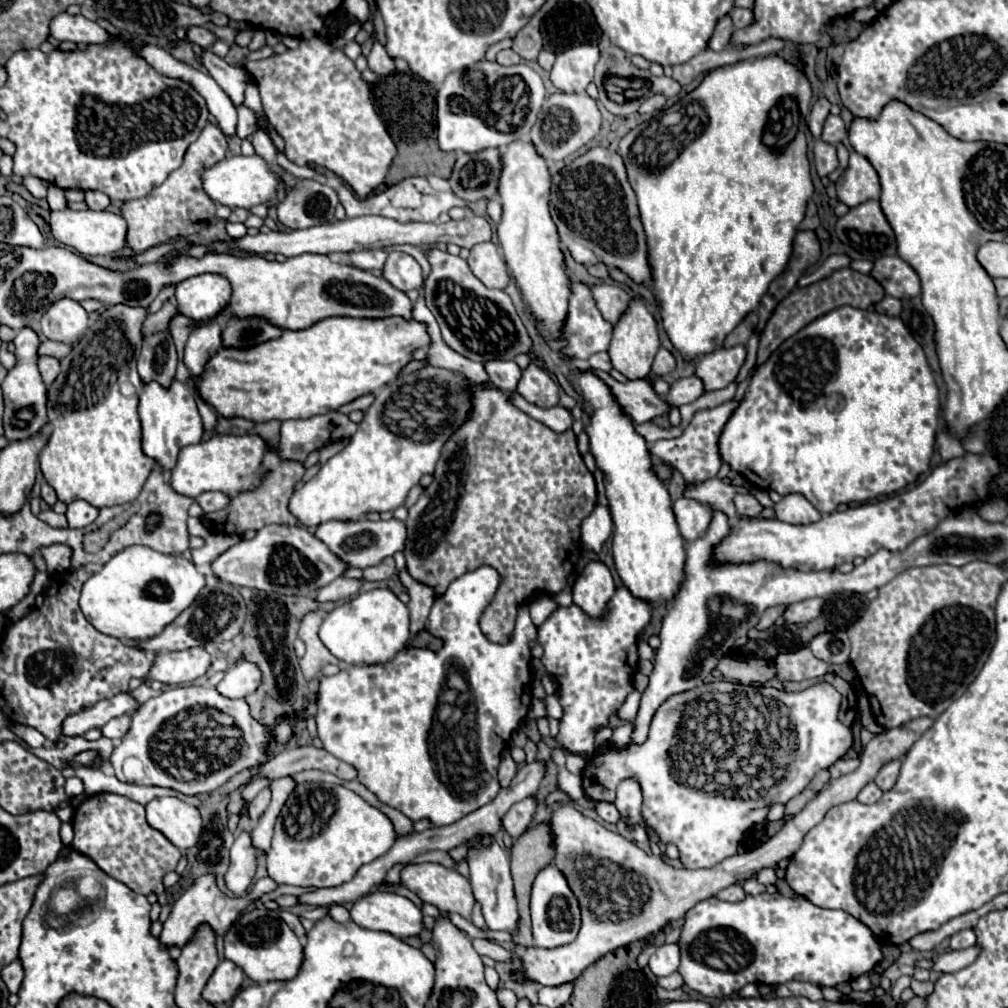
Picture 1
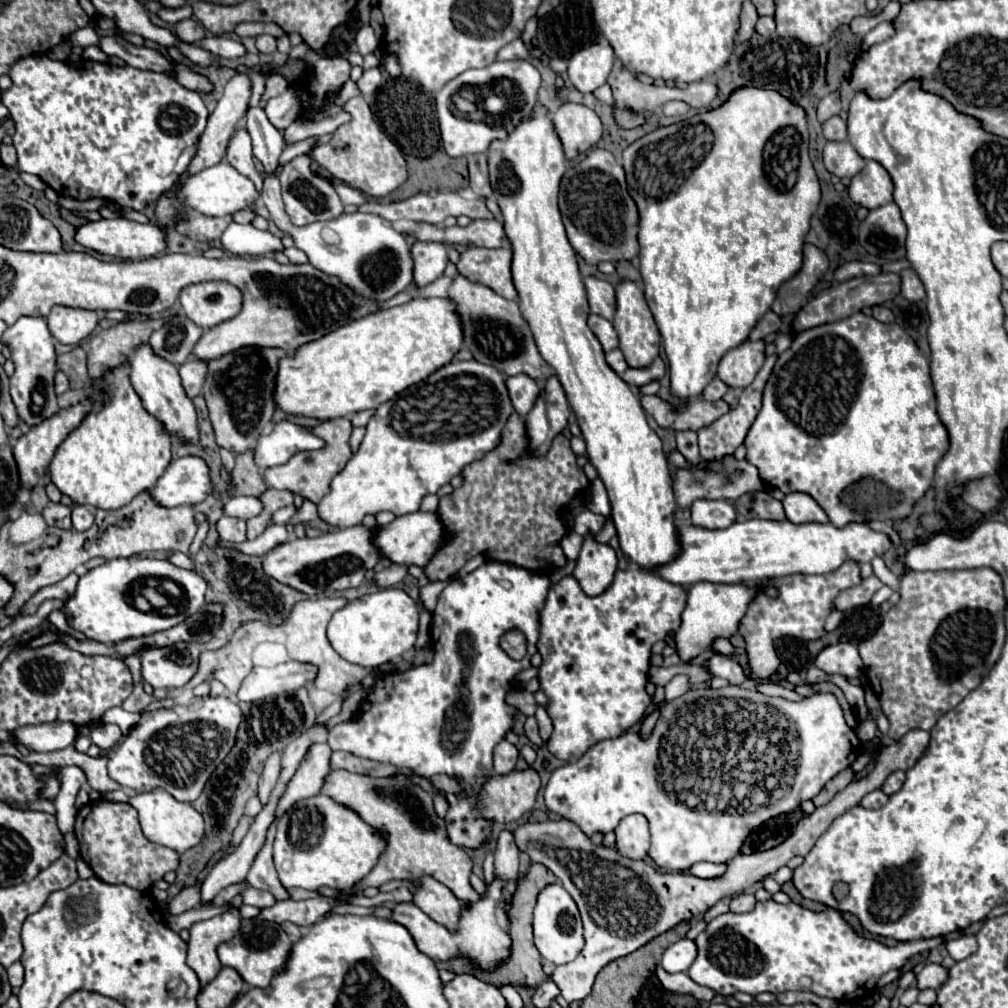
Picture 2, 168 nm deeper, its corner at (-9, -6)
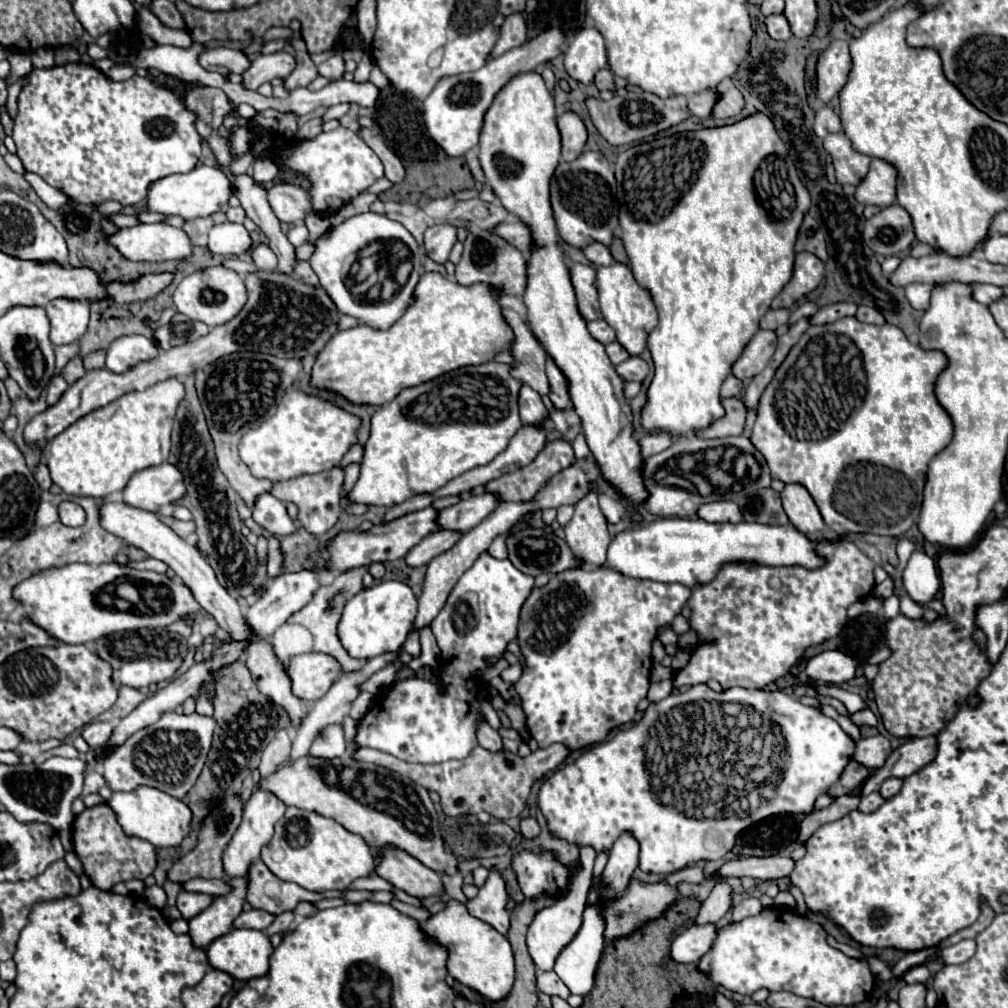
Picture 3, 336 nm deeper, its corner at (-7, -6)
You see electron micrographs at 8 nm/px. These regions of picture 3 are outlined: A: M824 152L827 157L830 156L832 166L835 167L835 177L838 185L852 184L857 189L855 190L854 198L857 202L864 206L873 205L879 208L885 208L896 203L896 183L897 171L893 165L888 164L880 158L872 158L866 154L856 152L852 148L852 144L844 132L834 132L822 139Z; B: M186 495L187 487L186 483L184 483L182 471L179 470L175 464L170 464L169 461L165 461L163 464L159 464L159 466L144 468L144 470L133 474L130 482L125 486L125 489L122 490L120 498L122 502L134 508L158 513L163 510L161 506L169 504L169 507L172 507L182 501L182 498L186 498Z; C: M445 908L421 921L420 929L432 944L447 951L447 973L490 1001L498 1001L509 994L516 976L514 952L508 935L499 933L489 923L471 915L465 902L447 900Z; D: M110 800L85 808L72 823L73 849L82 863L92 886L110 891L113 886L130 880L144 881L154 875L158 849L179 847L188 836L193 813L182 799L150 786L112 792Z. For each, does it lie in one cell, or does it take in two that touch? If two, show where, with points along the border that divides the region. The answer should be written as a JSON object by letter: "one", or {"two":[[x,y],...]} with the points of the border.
{"A":{"two":[[872,159],[869,162],[866,173],[856,187]]},"B":"one","C":"one","D":{"two":[[106,802],[113,810],[120,827],[126,833],[146,839],[157,849]]}}

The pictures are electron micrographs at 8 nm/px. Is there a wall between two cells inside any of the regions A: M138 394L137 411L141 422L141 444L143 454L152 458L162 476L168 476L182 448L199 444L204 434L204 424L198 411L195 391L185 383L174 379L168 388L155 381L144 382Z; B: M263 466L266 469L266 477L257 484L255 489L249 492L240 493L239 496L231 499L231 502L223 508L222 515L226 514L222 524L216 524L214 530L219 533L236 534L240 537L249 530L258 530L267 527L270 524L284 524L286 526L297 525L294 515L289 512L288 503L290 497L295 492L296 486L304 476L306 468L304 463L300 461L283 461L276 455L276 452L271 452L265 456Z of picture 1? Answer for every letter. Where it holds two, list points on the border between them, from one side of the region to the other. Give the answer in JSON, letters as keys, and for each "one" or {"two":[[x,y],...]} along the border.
{"A":"one","B":"one"}

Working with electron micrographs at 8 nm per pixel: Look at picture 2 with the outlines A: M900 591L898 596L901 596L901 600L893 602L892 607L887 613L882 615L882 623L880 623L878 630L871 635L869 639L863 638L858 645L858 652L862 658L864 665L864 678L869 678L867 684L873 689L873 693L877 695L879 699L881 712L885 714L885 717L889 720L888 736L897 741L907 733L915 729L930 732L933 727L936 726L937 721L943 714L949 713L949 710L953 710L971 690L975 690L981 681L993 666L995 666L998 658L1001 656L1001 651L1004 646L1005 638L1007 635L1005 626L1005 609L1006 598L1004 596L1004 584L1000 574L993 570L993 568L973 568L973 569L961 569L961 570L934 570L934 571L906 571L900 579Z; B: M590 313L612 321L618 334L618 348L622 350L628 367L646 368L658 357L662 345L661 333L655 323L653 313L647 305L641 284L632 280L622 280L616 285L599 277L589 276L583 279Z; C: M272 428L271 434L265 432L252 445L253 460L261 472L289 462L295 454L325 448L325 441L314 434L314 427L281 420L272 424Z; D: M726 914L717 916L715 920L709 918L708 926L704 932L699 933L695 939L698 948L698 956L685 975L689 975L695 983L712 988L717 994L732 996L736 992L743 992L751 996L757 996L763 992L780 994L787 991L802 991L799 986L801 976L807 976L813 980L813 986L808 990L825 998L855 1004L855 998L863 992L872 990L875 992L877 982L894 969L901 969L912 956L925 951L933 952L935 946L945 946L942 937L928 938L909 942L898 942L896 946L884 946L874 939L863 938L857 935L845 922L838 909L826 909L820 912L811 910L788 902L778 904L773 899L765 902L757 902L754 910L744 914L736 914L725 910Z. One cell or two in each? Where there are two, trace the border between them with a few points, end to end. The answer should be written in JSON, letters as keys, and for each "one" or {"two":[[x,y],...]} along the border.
{"A":"one","B":{"two":[[614,285],[614,303],[612,320]]},"C":"one","D":"one"}

